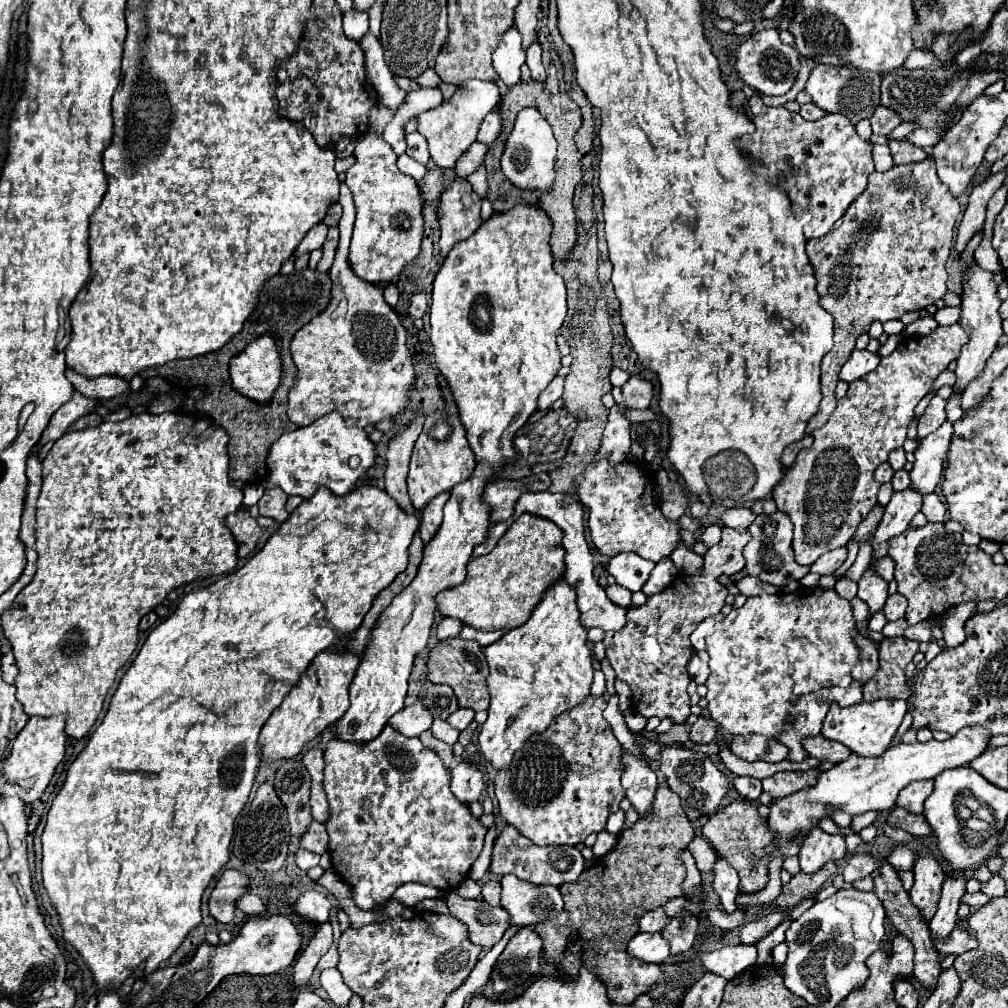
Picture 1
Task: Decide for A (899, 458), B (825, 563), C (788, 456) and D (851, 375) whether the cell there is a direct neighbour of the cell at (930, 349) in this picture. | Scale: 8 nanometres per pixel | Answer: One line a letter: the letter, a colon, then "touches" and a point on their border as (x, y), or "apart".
A: touches (891, 451)
B: touches (826, 552)
C: touches (802, 449)
D: touches (867, 373)

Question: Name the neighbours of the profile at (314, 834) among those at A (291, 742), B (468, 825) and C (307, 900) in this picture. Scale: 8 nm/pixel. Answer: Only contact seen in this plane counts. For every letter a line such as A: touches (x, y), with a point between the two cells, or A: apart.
A: apart
B: touches (328, 836)
C: apart

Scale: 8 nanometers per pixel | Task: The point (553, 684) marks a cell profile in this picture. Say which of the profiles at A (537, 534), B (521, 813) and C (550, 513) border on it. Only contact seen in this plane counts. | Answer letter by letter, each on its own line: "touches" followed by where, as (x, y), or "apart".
A: touches (536, 606)
B: touches (543, 731)
C: touches (576, 602)

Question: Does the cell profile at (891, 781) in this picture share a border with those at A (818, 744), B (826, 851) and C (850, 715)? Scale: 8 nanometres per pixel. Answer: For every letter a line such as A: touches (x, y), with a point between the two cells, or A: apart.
A: touches (845, 759)
B: touches (809, 830)
C: touches (872, 756)

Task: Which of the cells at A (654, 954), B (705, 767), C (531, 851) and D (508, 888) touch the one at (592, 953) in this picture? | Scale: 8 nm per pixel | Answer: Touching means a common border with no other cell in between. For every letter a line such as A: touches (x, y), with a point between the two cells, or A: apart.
A: touches (640, 958)
B: touches (680, 801)
C: touches (574, 880)
D: touches (559, 913)

